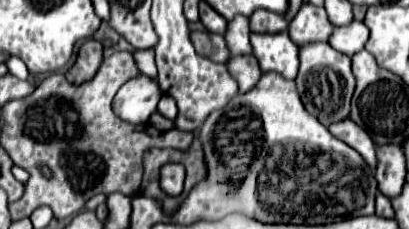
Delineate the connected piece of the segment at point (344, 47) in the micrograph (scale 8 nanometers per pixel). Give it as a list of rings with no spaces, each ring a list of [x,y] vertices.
[[[351,22],[349,26],[339,26],[335,28],[335,32],[331,34],[331,46],[335,50],[339,50],[341,54],[347,54],[347,56],[353,56],[357,54],[359,50],[365,48],[365,42],[367,42],[367,36],[369,36],[369,30],[363,22]]]

